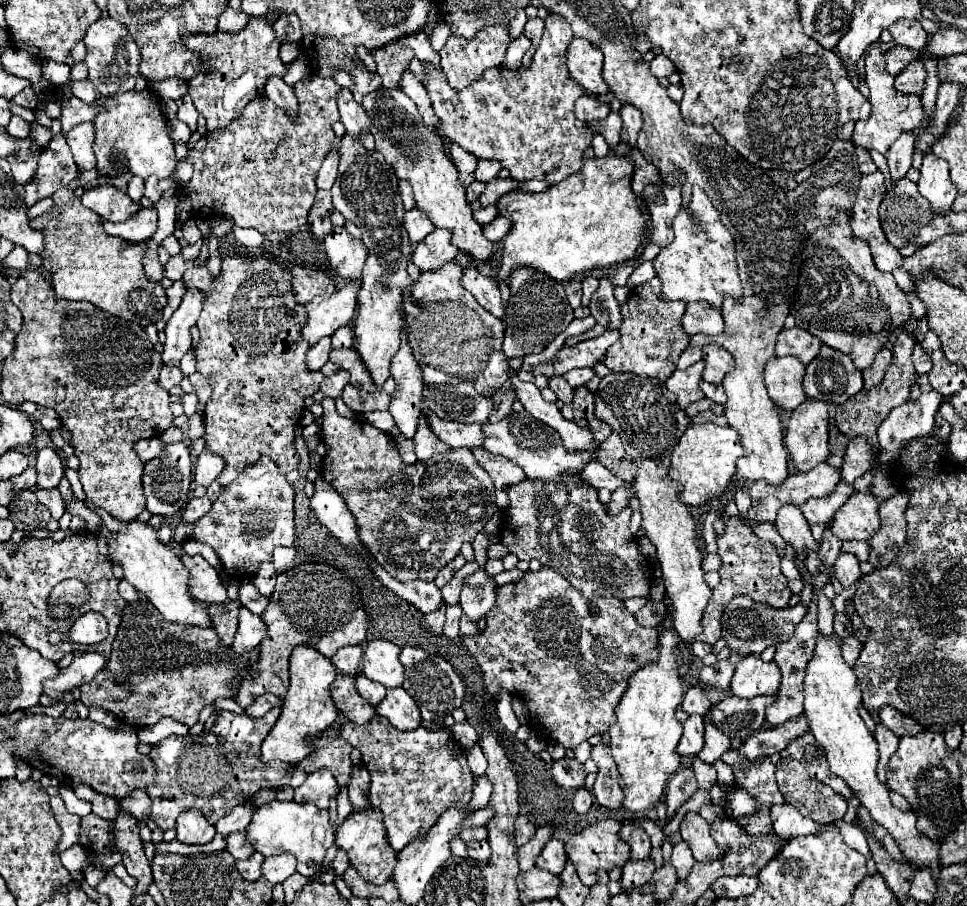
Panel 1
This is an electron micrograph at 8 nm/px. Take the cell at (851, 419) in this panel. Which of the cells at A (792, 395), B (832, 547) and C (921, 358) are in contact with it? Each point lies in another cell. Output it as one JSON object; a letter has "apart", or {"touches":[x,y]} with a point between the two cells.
{"A":"apart","B":"apart","C":{"touches":[911,359]}}

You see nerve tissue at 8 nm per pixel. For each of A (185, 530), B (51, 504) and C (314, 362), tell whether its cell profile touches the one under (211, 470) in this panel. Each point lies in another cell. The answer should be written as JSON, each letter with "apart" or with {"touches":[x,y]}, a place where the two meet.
{"A":"apart","B":"apart","C":"apart"}

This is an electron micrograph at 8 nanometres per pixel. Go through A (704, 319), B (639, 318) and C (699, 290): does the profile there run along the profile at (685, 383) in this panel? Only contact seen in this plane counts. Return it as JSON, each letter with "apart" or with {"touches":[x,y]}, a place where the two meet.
{"A":"apart","B":{"touches":[670,374]},"C":"apart"}

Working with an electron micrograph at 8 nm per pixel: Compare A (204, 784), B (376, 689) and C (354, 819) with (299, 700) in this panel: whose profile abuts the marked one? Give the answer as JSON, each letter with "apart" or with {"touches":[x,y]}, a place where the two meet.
{"A":{"touches":[265,739]},"B":"apart","C":"apart"}

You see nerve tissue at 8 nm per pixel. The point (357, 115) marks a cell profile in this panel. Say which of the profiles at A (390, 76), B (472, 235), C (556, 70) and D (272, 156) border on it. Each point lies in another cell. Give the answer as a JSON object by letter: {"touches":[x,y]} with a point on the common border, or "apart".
{"A":"apart","B":{"touches":[367,116]},"C":"apart","D":{"touches":[336,103]}}

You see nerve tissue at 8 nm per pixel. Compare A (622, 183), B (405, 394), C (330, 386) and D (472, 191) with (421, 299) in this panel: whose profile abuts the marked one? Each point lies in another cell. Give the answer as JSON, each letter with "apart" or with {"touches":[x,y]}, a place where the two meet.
{"A":{"touches":[458,264]},"B":{"touches":[414,358]},"C":"apart","D":"apart"}

